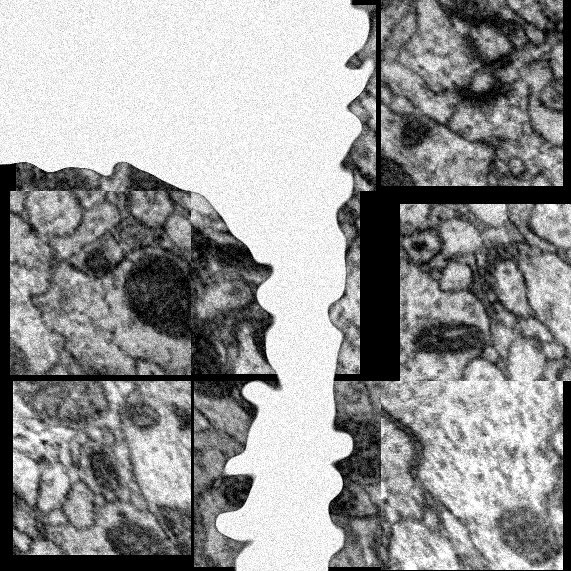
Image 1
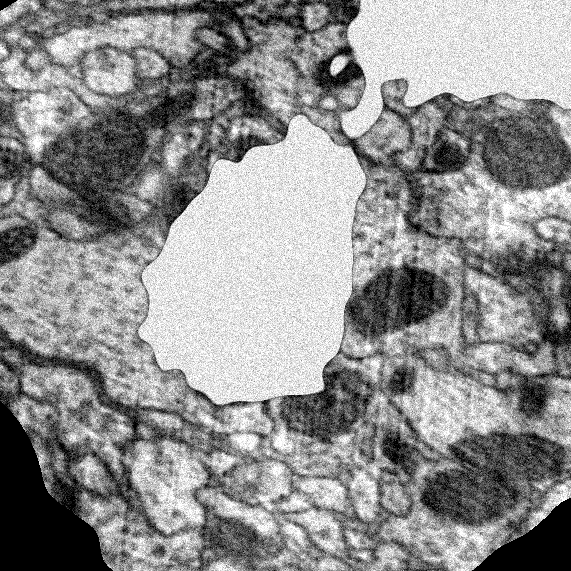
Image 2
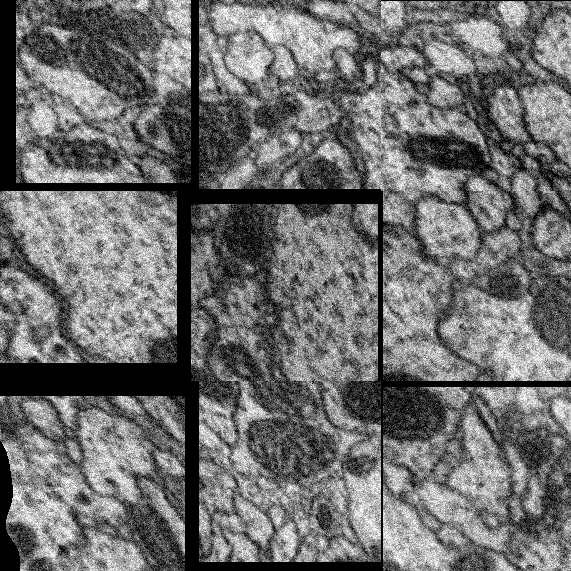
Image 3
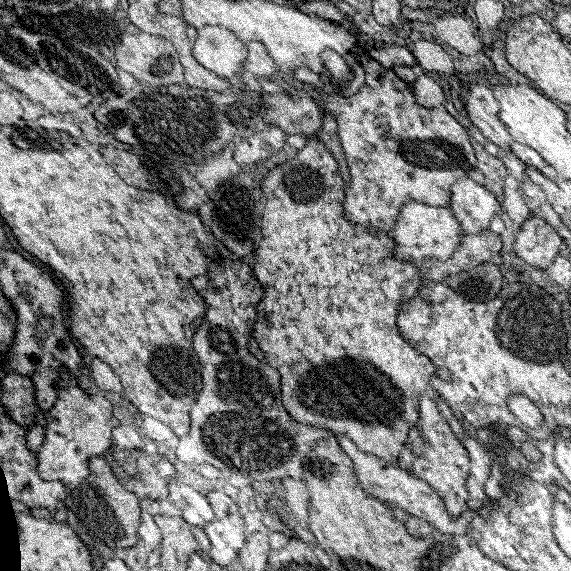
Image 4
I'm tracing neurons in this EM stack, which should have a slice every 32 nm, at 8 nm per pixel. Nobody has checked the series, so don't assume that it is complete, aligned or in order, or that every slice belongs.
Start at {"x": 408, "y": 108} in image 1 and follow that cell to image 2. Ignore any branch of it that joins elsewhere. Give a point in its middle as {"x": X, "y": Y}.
{"x": 506, "y": 380}

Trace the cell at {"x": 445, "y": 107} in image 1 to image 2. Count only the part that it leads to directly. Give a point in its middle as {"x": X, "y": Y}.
{"x": 496, "y": 358}

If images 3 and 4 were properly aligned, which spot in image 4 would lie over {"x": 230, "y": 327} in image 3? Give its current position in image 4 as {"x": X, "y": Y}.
{"x": 220, "y": 308}

